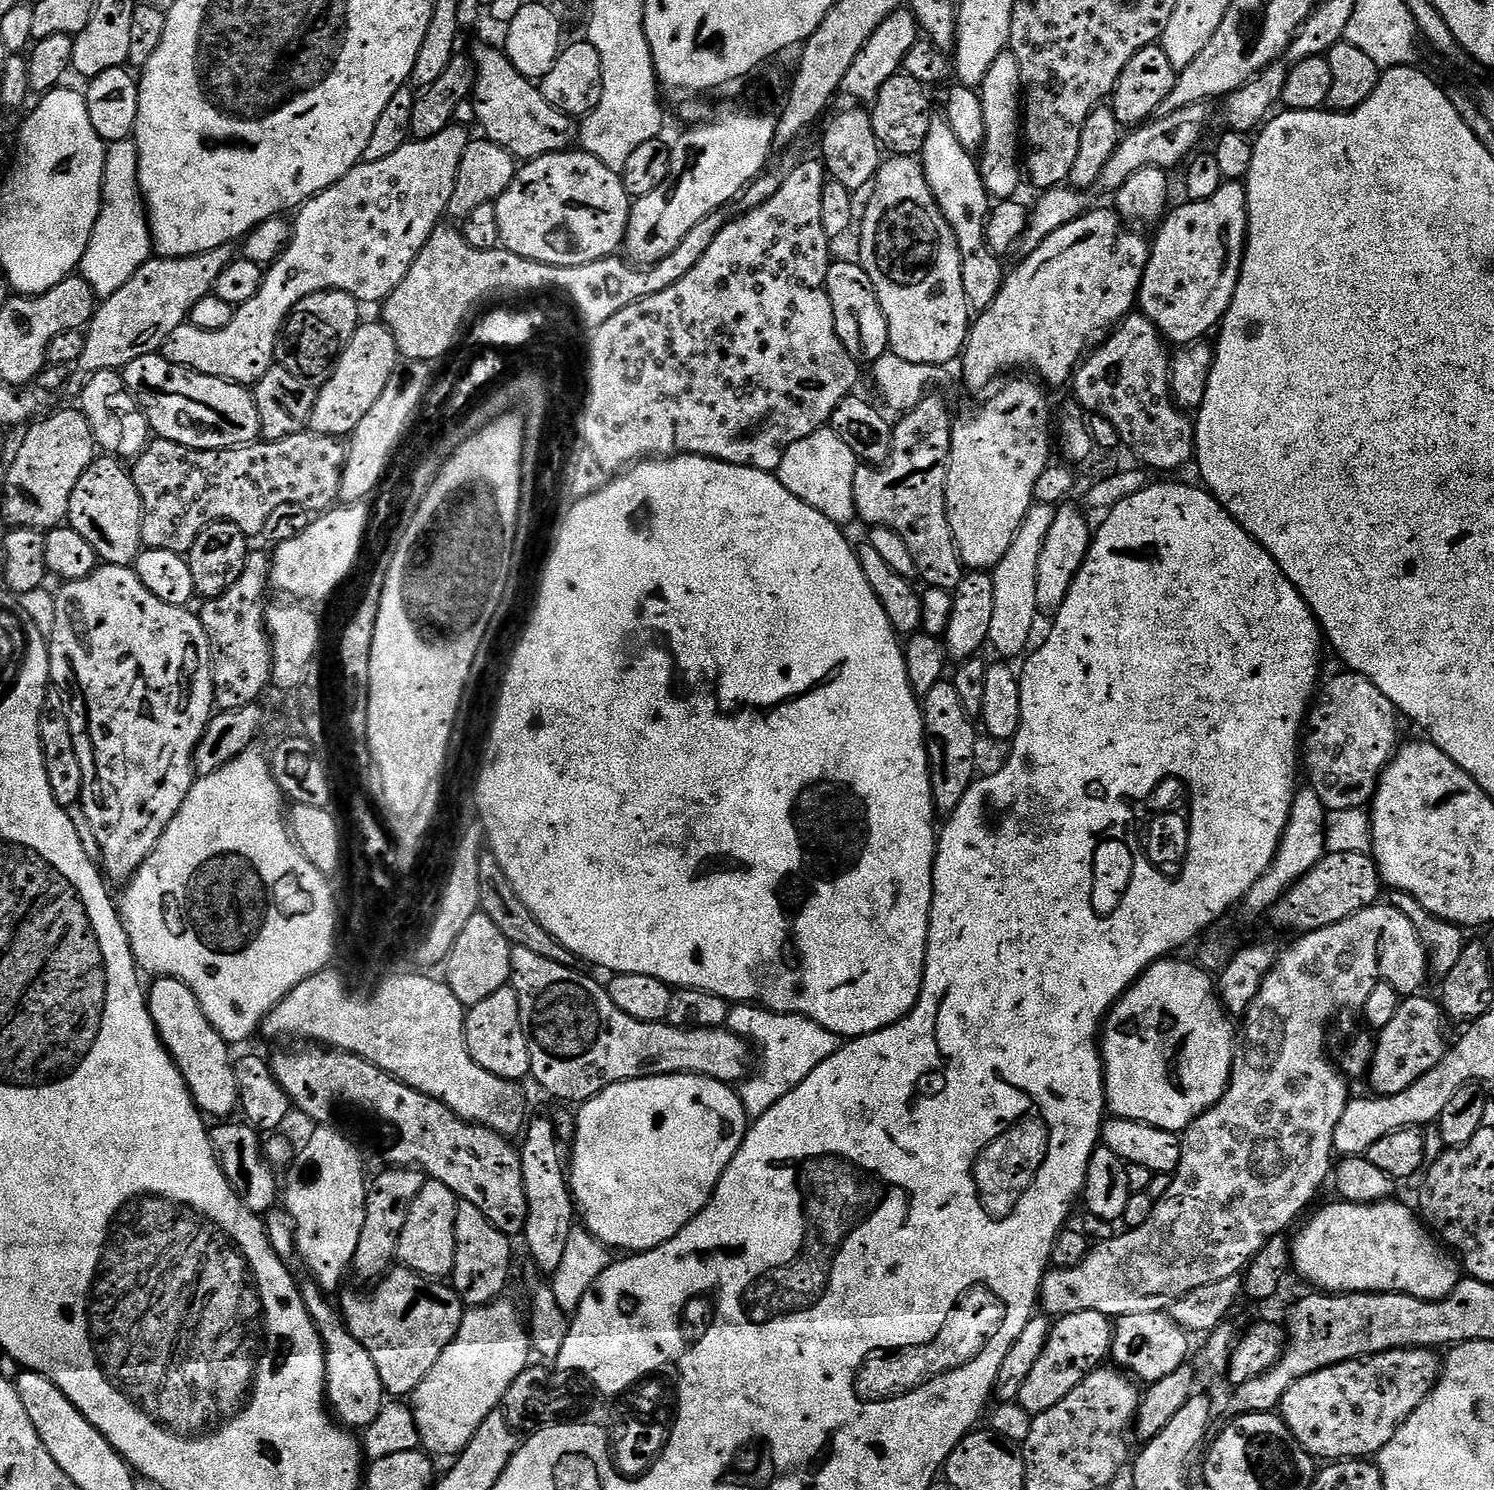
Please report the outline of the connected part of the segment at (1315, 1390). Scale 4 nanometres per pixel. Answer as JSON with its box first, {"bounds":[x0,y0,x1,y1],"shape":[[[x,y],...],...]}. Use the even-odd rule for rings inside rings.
{"bounds":[1278,1348,1441,1461],"shape":[[[1395,1348],[1389,1352],[1380,1352],[1377,1356],[1361,1356],[1358,1360],[1335,1364],[1294,1382],[1294,1386],[1286,1390],[1278,1414],[1294,1438],[1298,1438],[1300,1445],[1317,1461],[1372,1458],[1380,1453],[1386,1442],[1390,1442],[1390,1438],[1394,1438],[1406,1418],[1410,1418],[1410,1414],[1422,1406],[1424,1399],[1440,1381],[1441,1371],[1441,1357],[1431,1348]]]}

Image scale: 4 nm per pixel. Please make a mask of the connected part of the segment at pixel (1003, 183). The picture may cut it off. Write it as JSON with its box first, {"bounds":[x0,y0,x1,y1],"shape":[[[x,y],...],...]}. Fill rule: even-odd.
{"bounds":[978,50,1022,198],"shape":[[[1010,50],[994,58],[986,78],[978,89],[984,115],[984,147],[978,163],[988,195],[992,198],[1012,198],[1017,195],[1022,168],[1016,165],[1016,147],[1022,144],[1022,85],[1020,67]]]}

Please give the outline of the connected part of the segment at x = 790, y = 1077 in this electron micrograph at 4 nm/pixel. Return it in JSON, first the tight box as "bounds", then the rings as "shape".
{"bounds":[728,1003,842,1118],"shape":[[[733,1003],[728,1009],[729,1032],[737,1032],[745,1040],[754,1042],[755,1047],[764,1051],[760,1060],[760,1073],[749,1075],[739,1085],[740,1101],[743,1102],[749,1117],[755,1118],[766,1114],[790,1090],[794,1090],[807,1076],[814,1074],[826,1058],[833,1056],[842,1046],[841,1037],[818,1026],[805,1016],[795,1016],[789,1012],[773,1012],[772,1009],[754,1004]]]}

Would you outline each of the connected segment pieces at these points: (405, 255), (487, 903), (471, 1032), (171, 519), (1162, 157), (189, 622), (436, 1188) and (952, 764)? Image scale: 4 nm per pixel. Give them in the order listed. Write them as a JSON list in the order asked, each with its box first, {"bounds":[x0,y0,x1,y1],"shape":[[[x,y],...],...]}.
[{"bounds":[162,126,470,386],"shape":[[[449,126],[434,134],[434,138],[413,139],[394,150],[390,158],[382,158],[382,162],[357,164],[337,184],[310,197],[295,213],[296,220],[291,221],[292,237],[286,250],[274,263],[267,265],[258,294],[254,294],[250,302],[239,305],[222,330],[211,332],[198,330],[191,322],[180,324],[178,330],[166,338],[162,355],[178,366],[193,368],[195,372],[229,380],[231,384],[255,386],[262,374],[274,367],[280,329],[299,300],[319,292],[349,292],[364,306],[379,305],[387,300],[402,278],[406,278],[410,266],[414,266],[432,231],[441,227],[443,220],[440,219],[445,219],[458,178],[458,166],[470,142],[468,132],[464,126]]]},{"bounds":[478,854,585,972],"shape":[[[491,854],[481,855],[478,862],[478,882],[480,883],[480,912],[493,920],[494,926],[502,932],[510,945],[525,948],[533,954],[542,954],[542,958],[550,958],[550,962],[558,962],[575,972],[585,971],[585,960],[578,958],[578,954],[566,950],[566,946],[562,946],[562,942],[558,942],[558,938],[554,938],[550,930],[546,930],[542,922],[538,922],[534,914],[530,914],[530,910],[526,910],[522,898],[514,894],[514,886],[510,886],[510,878],[506,878],[506,870],[498,866],[498,858],[494,858]]]},{"bounds":[464,986,531,1082],"shape":[[[511,986],[495,990],[494,994],[490,994],[488,998],[483,998],[482,1001],[469,1007],[464,1018],[464,1033],[470,1054],[474,1058],[474,1062],[478,1062],[478,1066],[482,1066],[482,1070],[503,1080],[517,1082],[523,1081],[523,1076],[527,1077],[531,1073],[530,1050],[526,1042],[526,1034],[522,1030],[522,1018],[518,1010],[518,994]]]},{"bounds":[130,430,348,554],"shape":[[[311,430],[290,434],[281,440],[218,450],[198,450],[169,440],[153,439],[130,468],[144,511],[140,523],[141,545],[144,548],[186,554],[194,546],[194,538],[198,538],[198,534],[202,534],[202,530],[211,524],[230,522],[238,526],[238,530],[242,530],[245,536],[256,538],[260,536],[262,526],[266,526],[266,518],[270,518],[278,506],[293,504],[313,514],[323,513],[337,503],[347,457],[348,449],[337,437],[319,436]]]},{"bounds":[1096,102,1209,194],"shape":[[[1204,102],[1190,104],[1165,116],[1157,115],[1155,118],[1133,127],[1129,131],[1132,133],[1129,136],[1127,133],[1121,139],[1118,150],[1114,150],[1114,154],[1110,154],[1110,162],[1106,162],[1105,168],[1102,169],[1096,188],[1099,191],[1108,192],[1108,194],[1115,194],[1122,186],[1122,182],[1126,182],[1126,178],[1130,178],[1130,174],[1134,174],[1134,170],[1142,170],[1151,164],[1155,168],[1165,170],[1172,170],[1175,164],[1183,165],[1186,157],[1197,151],[1196,143],[1204,136],[1204,127],[1208,124],[1207,107],[1209,108],[1209,105]]]},{"bounds":[48,563,216,886],"shape":[[[101,563],[86,578],[69,580],[61,583],[59,587],[60,592],[55,593],[54,628],[48,640],[50,680],[55,687],[66,693],[70,730],[74,734],[74,750],[78,750],[78,762],[82,762],[82,794],[79,804],[89,819],[91,839],[96,839],[96,848],[100,851],[98,860],[102,865],[103,875],[113,885],[116,883],[124,886],[156,849],[166,826],[170,826],[174,814],[178,814],[182,802],[186,802],[186,794],[190,794],[192,789],[192,752],[204,736],[206,726],[212,721],[216,703],[216,691],[212,685],[212,655],[199,615],[188,608],[170,606],[162,602],[162,598],[154,598],[154,594],[150,594],[150,590],[142,586],[135,567],[123,568],[117,564]]]},{"bounds":[396,1179,460,1281],"shape":[[[425,1179],[422,1190],[410,1201],[410,1210],[406,1214],[406,1226],[398,1238],[396,1260],[403,1267],[419,1276],[443,1281],[451,1277],[454,1270],[454,1218],[458,1218],[460,1200],[442,1182]]]},{"bounds":[922,679,977,814],"shape":[[[951,679],[939,680],[922,698],[924,709],[924,735],[928,746],[928,766],[932,769],[932,797],[936,811],[951,814],[962,802],[962,794],[977,779],[976,772],[976,728],[973,717],[969,716],[962,698],[952,685]]]}]

